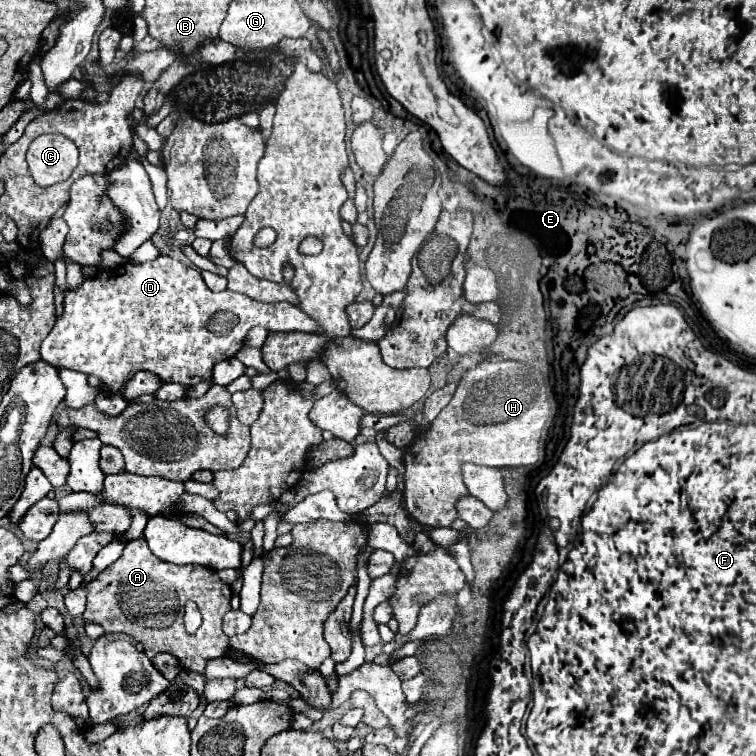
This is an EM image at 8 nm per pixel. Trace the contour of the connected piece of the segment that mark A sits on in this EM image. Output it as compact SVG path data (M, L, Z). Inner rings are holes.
M141 536L137 540L129 540L123 550L123 556L115 564L111 564L107 570L103 570L99 574L99 578L87 586L87 610L85 610L83 618L85 618L85 622L101 624L105 628L105 632L123 632L123 634L133 636L135 640L139 640L143 644L145 654L149 658L153 658L157 652L169 652L179 660L183 670L205 674L205 666L209 660L223 658L229 652L229 636L223 632L221 620L223 620L225 612L231 610L231 594L233 594L231 586L225 584L217 576L215 570L203 568L201 564L177 566L177 564L163 562L161 558L153 556L145 538ZM187 600L195 600L195 604L199 606L199 612L203 616L203 624L199 626L199 630L195 634L187 634L185 626L183 626L183 614L185 614Z

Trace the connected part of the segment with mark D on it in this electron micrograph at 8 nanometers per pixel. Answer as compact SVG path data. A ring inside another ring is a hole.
M159 256L143 264L125 262L119 268L105 268L99 276L87 278L77 288L67 290L63 314L41 344L41 358L59 368L95 374L103 382L103 388L109 388L113 394L141 370L155 374L163 384L175 382L187 388L199 382L211 382L213 366L219 360L235 356L245 344L247 332L255 326L265 326L271 332L307 332L325 336L321 324L299 308L293 308L293 304L261 304L229 290L211 292L195 266L187 266L171 256Z

